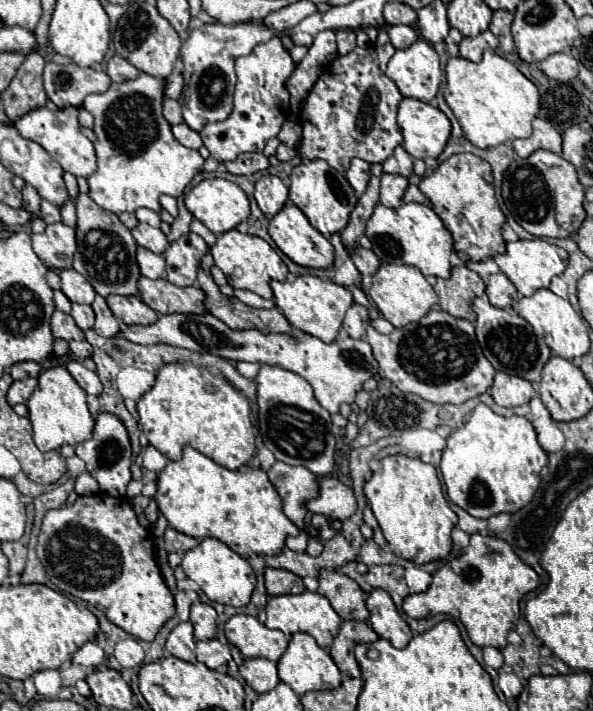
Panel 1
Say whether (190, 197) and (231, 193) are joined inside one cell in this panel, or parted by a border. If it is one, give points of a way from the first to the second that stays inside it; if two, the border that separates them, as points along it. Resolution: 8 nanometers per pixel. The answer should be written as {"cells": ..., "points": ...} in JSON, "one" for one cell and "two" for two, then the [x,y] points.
{"cells":"one","points":[[193,200]]}

